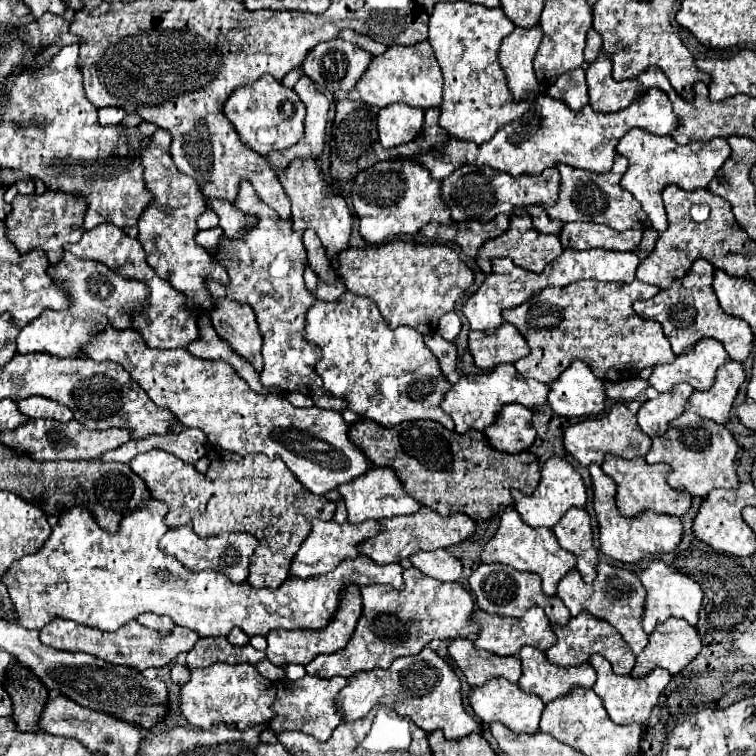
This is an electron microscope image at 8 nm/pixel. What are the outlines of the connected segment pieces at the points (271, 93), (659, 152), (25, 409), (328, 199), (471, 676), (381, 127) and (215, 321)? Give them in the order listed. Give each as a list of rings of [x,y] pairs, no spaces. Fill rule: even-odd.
[[[264,74],[252,86],[234,90],[224,104],[224,114],[234,124],[240,140],[260,154],[286,150],[304,136],[304,102],[294,90],[284,88],[270,74]]]
[[[634,128],[620,138],[616,152],[626,156],[630,162],[620,184],[642,204],[642,210],[648,214],[652,228],[656,232],[664,232],[668,226],[668,220],[666,220],[662,198],[660,198],[662,188],[668,184],[676,184],[682,190],[706,188],[714,178],[714,174],[718,172],[718,168],[730,156],[730,146],[726,144],[724,138],[714,138],[710,142],[678,144],[670,136],[656,136],[646,130]]]
[[[30,396],[30,398],[20,400],[18,410],[32,420],[34,418],[52,418],[58,422],[70,422],[72,420],[70,408],[66,408],[54,400],[42,398],[42,396]]]
[[[296,158],[294,162],[290,162],[290,166],[286,170],[282,170],[282,174],[278,174],[278,180],[284,186],[290,202],[292,202],[294,230],[306,230],[306,228],[316,230],[330,260],[336,254],[340,254],[342,250],[346,250],[346,244],[350,238],[350,228],[352,228],[352,216],[340,194],[326,194],[326,190],[330,190],[330,186],[322,178],[322,170],[318,168],[318,164],[310,158]]]
[[[452,638],[448,642],[448,654],[470,686],[480,686],[494,676],[502,676],[510,682],[518,682],[520,678],[518,656],[496,656],[486,650],[478,652],[470,638]]]
[[[390,104],[378,112],[378,140],[384,148],[402,146],[416,138],[424,124],[424,110]]]
[[[218,298],[218,308],[214,308],[210,320],[218,336],[222,336],[232,350],[262,372],[262,334],[258,330],[254,310],[250,306],[242,306],[240,302]]]

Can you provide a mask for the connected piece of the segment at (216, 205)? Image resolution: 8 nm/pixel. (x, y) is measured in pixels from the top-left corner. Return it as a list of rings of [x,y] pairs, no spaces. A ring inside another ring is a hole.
[[[214,200],[214,202],[210,202],[210,208],[218,214],[220,228],[230,238],[240,238],[244,234],[244,230],[246,230],[246,222],[252,222],[252,218],[246,218],[246,214],[236,210],[230,202]]]

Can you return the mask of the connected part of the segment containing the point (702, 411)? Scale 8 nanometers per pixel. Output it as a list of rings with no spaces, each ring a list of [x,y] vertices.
[[[730,360],[716,370],[714,386],[710,390],[694,390],[688,404],[698,416],[724,424],[732,410],[734,396],[744,380],[746,374],[742,370],[742,364]]]

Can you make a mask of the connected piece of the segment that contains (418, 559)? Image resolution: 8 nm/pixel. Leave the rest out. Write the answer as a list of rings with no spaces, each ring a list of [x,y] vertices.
[[[432,550],[432,552],[416,552],[410,556],[410,562],[440,582],[456,582],[462,572],[462,564],[458,558],[450,556],[446,550]]]

